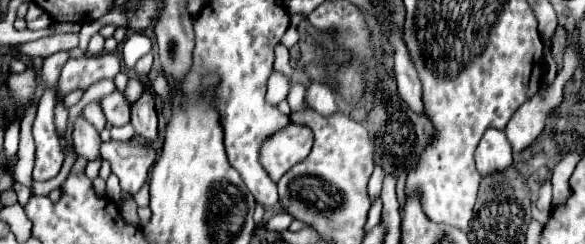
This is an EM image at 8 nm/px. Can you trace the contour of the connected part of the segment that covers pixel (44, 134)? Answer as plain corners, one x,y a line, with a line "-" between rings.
45,90
39,106
37,118
33,124
33,138
35,138
35,168
33,180
45,182
59,174
63,166
63,154
59,146
59,138
53,128
53,106
55,106
55,92

